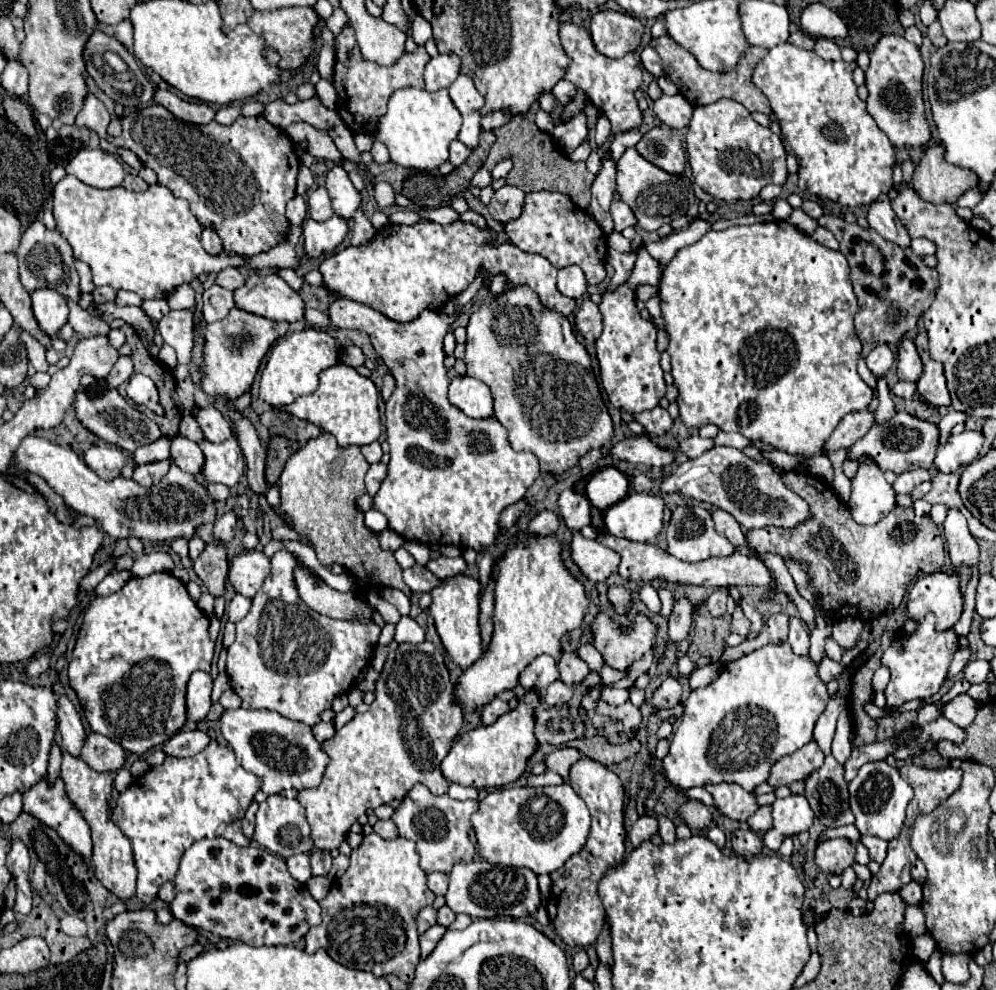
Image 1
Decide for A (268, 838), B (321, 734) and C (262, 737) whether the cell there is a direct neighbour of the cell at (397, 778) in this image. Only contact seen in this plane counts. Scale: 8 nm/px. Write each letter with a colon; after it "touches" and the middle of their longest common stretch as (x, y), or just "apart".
A: touches (307, 821)
B: touches (330, 738)
C: touches (323, 771)

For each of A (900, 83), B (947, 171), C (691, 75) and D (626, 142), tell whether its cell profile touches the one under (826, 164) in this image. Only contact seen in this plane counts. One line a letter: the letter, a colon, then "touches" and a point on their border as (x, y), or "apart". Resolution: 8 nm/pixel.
A: touches (879, 127)
B: apart
C: touches (757, 86)
D: apart

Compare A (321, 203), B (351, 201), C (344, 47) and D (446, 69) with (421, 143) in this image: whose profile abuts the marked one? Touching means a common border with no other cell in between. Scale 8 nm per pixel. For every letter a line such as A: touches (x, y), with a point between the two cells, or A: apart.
A: apart
B: apart
C: touches (389, 99)
D: touches (436, 90)

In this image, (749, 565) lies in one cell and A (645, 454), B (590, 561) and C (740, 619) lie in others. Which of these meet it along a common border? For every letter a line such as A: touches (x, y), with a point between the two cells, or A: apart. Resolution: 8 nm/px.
A: apart
B: touches (611, 550)
C: apart

